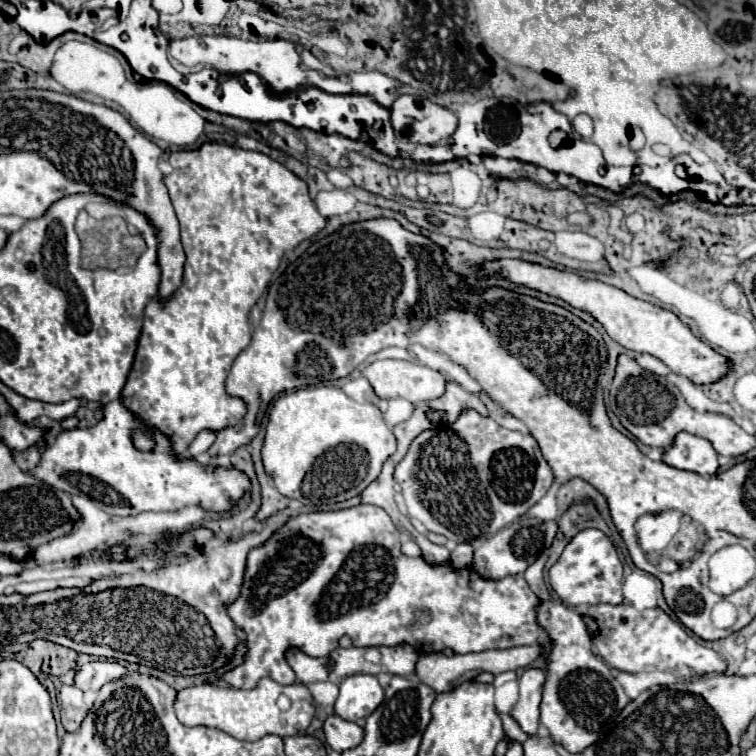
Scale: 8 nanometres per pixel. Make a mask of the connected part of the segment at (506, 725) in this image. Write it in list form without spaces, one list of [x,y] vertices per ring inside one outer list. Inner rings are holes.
[[[501,715],[501,719],[503,719],[503,729],[505,729],[505,733],[507,733],[507,737],[509,737],[511,741],[519,741],[519,743],[523,743],[523,741],[529,737],[527,733],[521,731],[521,727],[519,727],[509,715]]]

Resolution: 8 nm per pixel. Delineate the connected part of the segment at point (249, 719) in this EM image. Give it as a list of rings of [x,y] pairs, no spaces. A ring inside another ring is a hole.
[[[261,679],[253,689],[233,689],[233,687],[219,687],[211,683],[181,689],[177,691],[177,699],[175,699],[175,715],[187,727],[199,727],[199,725],[217,727],[233,735],[235,739],[257,741],[269,733],[279,737],[305,733],[315,715],[315,705],[313,705],[311,691],[301,683],[279,685],[273,679]],[[281,695],[289,697],[291,701],[291,707],[285,711],[281,711],[281,707],[277,705]]]

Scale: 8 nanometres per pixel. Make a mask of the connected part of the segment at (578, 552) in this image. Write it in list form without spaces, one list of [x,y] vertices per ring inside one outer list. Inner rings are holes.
[[[585,529],[573,537],[573,541],[565,547],[561,559],[549,569],[549,583],[567,607],[599,603],[619,605],[623,601],[623,565],[619,561],[615,545],[599,529]]]

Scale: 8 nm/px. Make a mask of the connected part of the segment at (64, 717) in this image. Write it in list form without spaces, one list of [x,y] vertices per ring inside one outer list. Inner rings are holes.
[[[65,685],[61,691],[61,721],[63,727],[73,733],[77,731],[77,727],[81,727],[81,719],[85,719],[85,715],[89,713],[87,703],[83,701],[83,691],[75,685]]]

